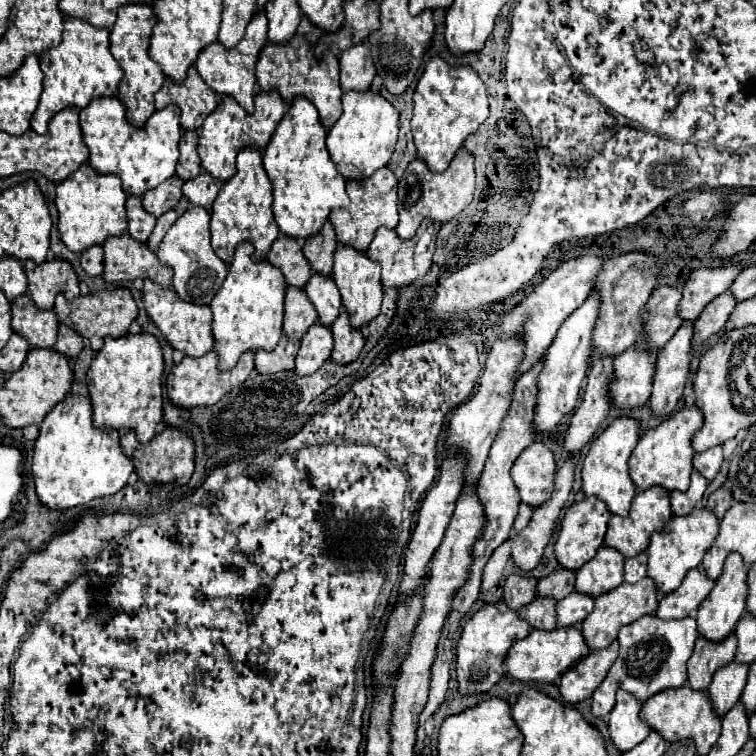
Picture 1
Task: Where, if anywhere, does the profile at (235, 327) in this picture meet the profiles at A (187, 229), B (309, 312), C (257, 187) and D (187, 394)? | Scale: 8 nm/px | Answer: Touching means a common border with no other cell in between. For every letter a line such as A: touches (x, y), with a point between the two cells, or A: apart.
A: touches (220, 286)
B: touches (283, 311)
C: touches (252, 256)
D: touches (236, 362)

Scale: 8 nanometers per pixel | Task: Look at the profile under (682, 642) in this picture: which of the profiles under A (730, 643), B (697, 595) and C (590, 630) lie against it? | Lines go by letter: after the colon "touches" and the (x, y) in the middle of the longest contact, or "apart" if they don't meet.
A: touches (688, 659)
B: touches (673, 619)
C: touches (629, 623)

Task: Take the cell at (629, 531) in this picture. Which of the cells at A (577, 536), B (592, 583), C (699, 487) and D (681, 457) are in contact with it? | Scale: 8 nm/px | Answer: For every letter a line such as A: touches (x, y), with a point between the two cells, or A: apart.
A: touches (606, 528)
B: touches (616, 549)
C: touches (670, 503)
D: touches (655, 485)

